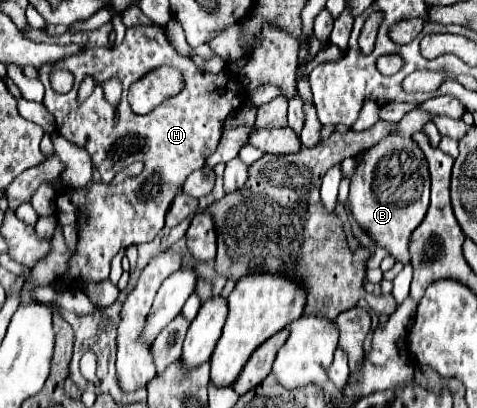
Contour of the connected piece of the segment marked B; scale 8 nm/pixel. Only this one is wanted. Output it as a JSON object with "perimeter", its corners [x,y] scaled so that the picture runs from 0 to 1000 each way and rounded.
{"perimeter":[[[822,328],[813,338],[805,338],[805,348],[780,358],[767,382],[763,397],[751,407],[738,451],[734,451],[734,515],[742,539],[751,544],[751,554],[776,578],[776,588],[801,608],[809,608],[834,642],[855,647],[855,593],[860,593],[860,574],[868,569],[868,559],[885,544],[893,515],[897,515],[897,495],[901,495],[901,426],[897,426],[897,402],[893,387],[885,377],[885,368],[872,358],[872,348],[864,338],[847,338],[839,328]]]}

